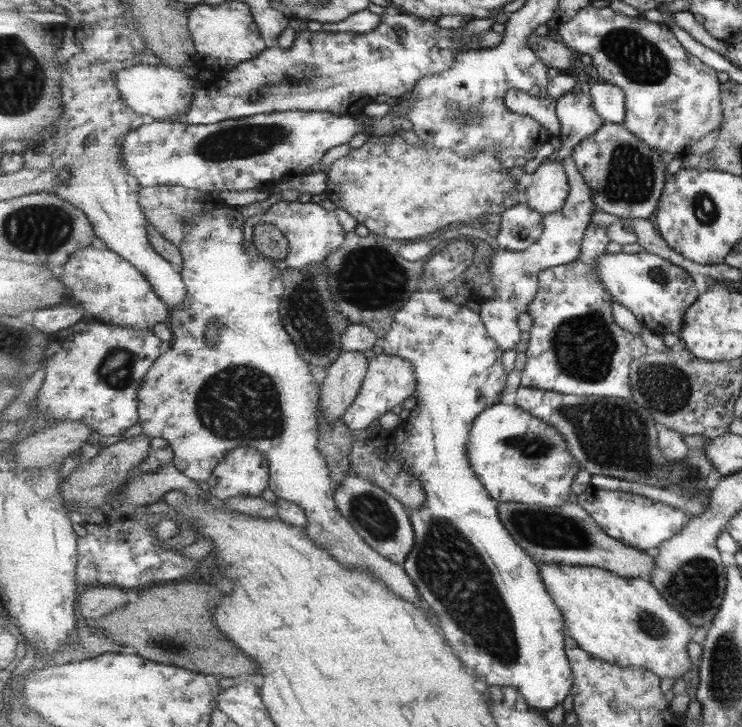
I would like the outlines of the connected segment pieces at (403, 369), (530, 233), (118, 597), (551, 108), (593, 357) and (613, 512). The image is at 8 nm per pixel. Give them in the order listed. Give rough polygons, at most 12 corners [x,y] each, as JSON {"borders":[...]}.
{"borders":[[[370,358],[361,392],[342,419],[363,430],[416,390],[411,361]],[[523,202],[502,214],[498,246],[523,252],[544,231],[544,214]],[[91,586],[78,594],[87,622],[125,606],[123,587]],[[515,91],[504,102],[533,117],[552,135],[562,133],[557,99]],[[590,223],[577,260],[539,273],[522,386],[632,398],[651,349],[617,324]],[[592,484],[578,500],[609,536],[643,551],[686,527],[684,510]]]}

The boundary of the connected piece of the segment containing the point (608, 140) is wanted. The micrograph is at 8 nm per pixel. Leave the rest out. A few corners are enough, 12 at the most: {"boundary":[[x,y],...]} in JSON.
{"boundary":[[606,121],[572,157],[598,210],[657,212],[663,156]]}

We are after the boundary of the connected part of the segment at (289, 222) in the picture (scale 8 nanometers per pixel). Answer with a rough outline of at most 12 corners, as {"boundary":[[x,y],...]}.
{"boundary":[[281,200],[246,219],[245,249],[255,226],[274,224],[289,241],[275,267],[321,266],[348,232],[334,211]]}

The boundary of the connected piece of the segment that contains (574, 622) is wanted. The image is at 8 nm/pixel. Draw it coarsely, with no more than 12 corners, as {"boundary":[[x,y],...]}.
{"boundary":[[541,564],[589,654],[681,678],[694,628],[651,580]]}

